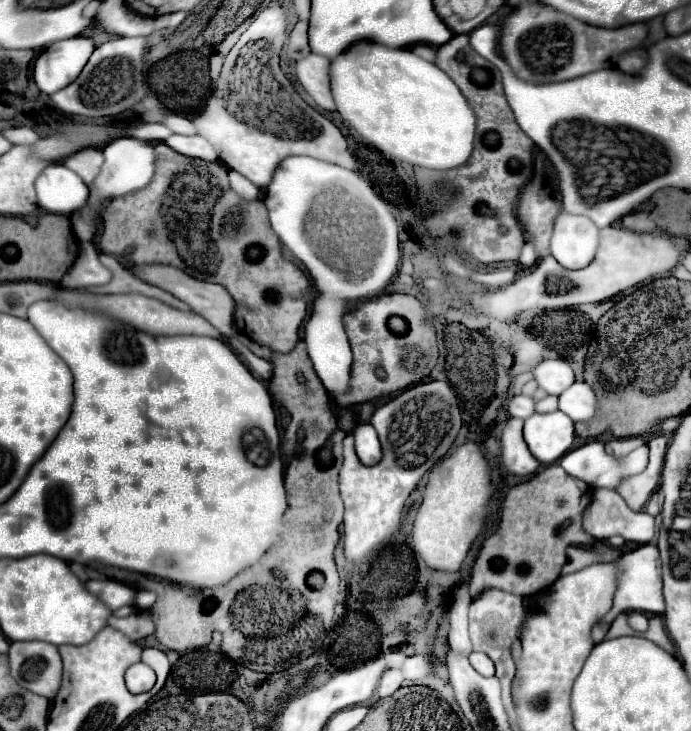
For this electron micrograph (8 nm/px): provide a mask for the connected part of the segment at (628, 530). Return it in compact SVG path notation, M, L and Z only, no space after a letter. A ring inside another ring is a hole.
M596 490L592 502L584 510L584 530L596 540L622 536L624 540L646 544L654 538L654 516L632 512L616 490Z

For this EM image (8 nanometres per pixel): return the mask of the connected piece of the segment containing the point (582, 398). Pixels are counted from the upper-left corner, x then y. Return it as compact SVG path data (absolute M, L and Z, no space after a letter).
M574 382L558 396L558 408L574 422L586 422L594 418L596 412L594 390L586 382Z

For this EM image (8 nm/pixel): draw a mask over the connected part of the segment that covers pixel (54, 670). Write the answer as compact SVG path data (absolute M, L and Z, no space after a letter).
M48 642L10 644L12 678L26 690L52 700L62 680L62 660L58 648Z

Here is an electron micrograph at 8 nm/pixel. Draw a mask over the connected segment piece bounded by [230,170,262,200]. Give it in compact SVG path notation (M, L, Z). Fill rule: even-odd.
M230 170L230 186L232 186L232 190L234 190L238 196L242 196L244 200L256 200L256 198L260 198L260 194L262 194L262 190L260 190L258 186L254 186L248 178L244 178L242 174L238 174L238 172L234 172L234 170Z

